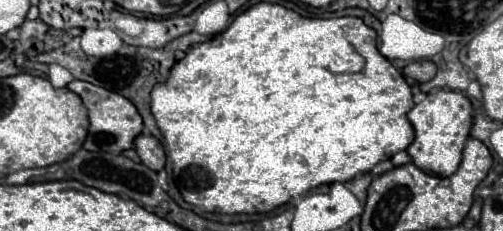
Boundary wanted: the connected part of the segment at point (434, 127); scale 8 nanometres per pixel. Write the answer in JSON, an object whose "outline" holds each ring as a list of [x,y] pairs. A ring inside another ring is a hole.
{"outline":[[[435,90],[429,92],[423,102],[415,104],[407,118],[415,128],[415,140],[407,148],[413,164],[433,176],[451,176],[457,172],[461,152],[473,124],[473,108],[469,98],[463,92],[455,90]]]}

